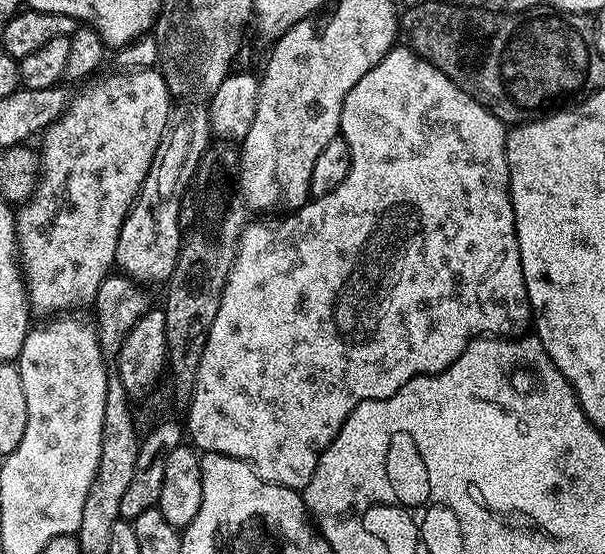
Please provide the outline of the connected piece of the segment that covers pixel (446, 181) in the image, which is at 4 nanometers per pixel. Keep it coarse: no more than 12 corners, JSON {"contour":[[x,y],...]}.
{"contour":[[390,48],[245,225],[187,436],[303,490],[530,327],[506,125]]}

